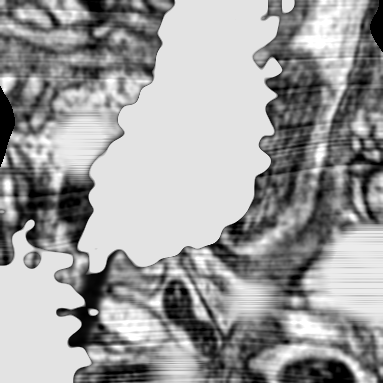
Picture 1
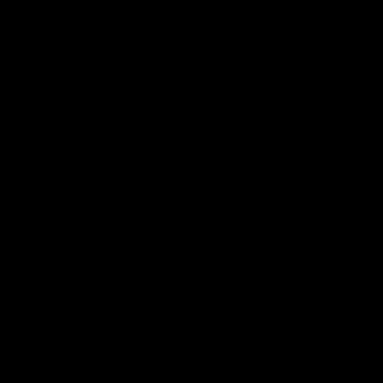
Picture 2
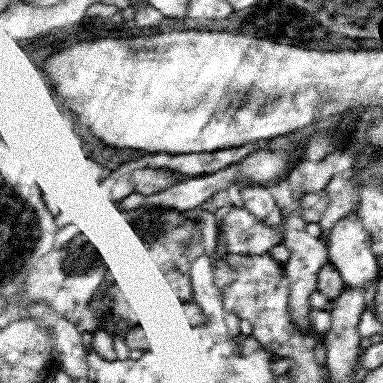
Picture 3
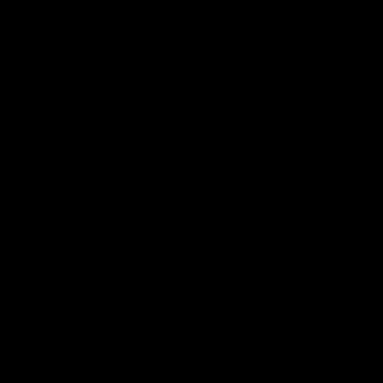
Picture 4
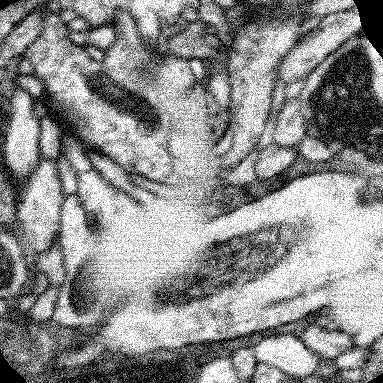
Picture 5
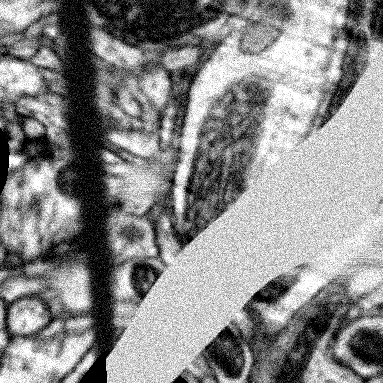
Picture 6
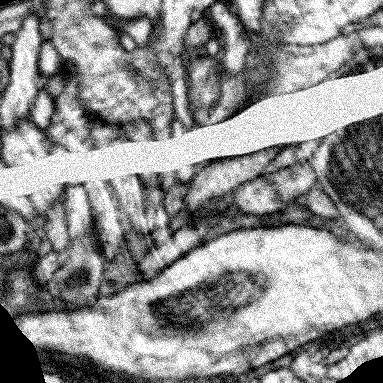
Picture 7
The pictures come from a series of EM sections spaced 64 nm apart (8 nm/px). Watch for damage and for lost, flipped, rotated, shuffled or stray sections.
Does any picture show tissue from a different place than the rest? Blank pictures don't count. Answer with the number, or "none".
none

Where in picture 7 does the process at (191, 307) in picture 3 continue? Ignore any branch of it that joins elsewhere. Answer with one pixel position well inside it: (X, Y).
(200, 32)

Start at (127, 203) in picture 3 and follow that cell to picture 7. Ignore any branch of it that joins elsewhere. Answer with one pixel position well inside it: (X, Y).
(285, 158)

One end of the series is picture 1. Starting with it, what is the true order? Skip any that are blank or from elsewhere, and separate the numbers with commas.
1, 6, 5, 7, 3

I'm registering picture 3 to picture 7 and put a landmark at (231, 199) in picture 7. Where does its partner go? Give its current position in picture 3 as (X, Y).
(157, 182)

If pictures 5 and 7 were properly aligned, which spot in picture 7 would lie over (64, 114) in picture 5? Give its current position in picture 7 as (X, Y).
(69, 89)

